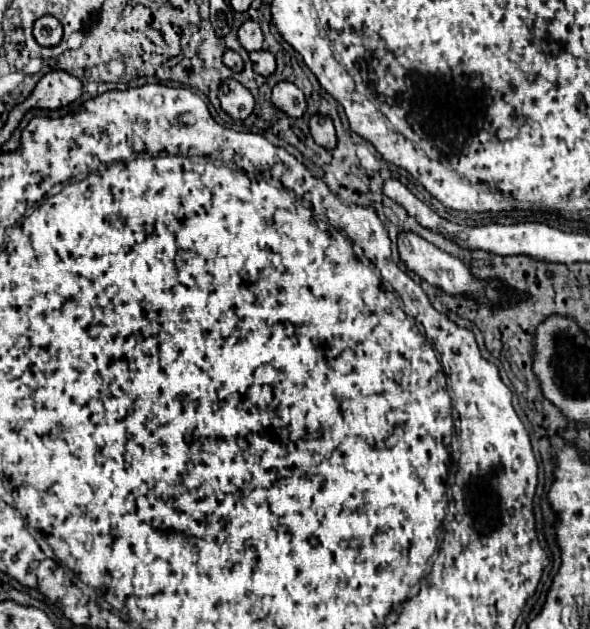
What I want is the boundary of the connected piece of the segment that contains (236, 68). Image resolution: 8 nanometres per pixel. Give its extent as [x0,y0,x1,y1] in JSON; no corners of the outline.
[224,50,244,72]

